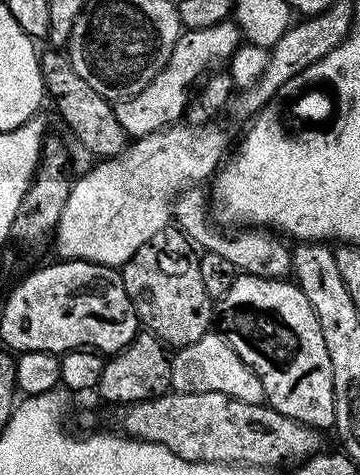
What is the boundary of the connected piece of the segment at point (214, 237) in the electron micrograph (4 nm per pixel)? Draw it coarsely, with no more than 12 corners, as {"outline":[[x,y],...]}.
{"outline":[[188,189],[174,222],[196,248],[262,279],[292,274],[292,248],[267,229],[222,235],[206,193]]}

